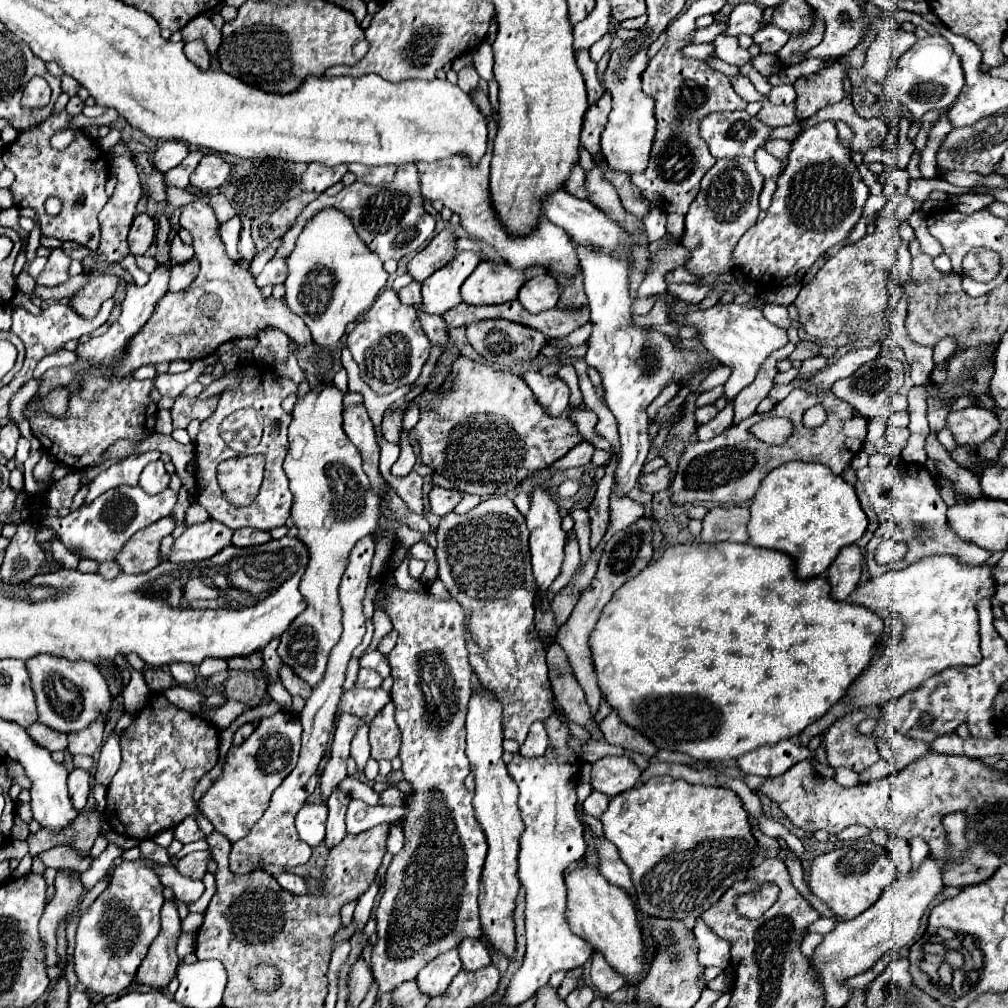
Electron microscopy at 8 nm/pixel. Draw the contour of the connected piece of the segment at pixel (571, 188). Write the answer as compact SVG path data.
M576 166L574 170L572 170L572 174L570 174L570 178L568 178L568 182L564 184L564 188L570 192L570 194L576 194L578 198L585 200L588 196L588 190L586 190L586 186L584 186L584 182L582 182L582 176L580 176L580 166Z

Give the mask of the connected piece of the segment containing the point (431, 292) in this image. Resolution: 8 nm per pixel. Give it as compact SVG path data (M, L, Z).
M472 250L458 252L446 266L438 268L422 282L422 308L430 314L444 314L462 302L460 286L480 264Z

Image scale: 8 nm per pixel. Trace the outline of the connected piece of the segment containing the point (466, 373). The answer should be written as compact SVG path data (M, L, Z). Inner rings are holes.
M458 356L458 358L450 364L450 374L448 374L448 378L450 378L450 382L452 382L448 390L444 390L442 386L440 386L436 392L424 390L422 394L418 394L418 396L408 404L408 408L410 408L412 404L418 404L418 406L420 406L420 420L418 420L418 424L408 432L408 440L410 440L410 442L416 440L416 442L420 444L420 458L422 458L422 462L424 462L426 466L430 466L436 474L448 478L460 492L466 492L466 494L478 494L478 496L482 496L482 498L488 498L488 496L494 496L494 494L498 494L498 496L500 496L500 494L506 494L506 492L514 490L522 480L526 480L526 478L534 476L536 472L548 468L554 460L562 458L570 448L574 448L578 442L584 440L584 438L580 436L580 432L576 430L576 426L572 424L572 420L568 418L572 406L568 406L566 412L560 414L560 416L556 416L556 418L546 416L544 410L540 408L538 400L534 398L532 390L528 388L528 384L526 384L522 378L518 378L516 374L510 374L510 372L498 372L498 370L492 370L490 366L486 366L486 364L482 364L482 362L474 362L474 360L466 358L466 356Z

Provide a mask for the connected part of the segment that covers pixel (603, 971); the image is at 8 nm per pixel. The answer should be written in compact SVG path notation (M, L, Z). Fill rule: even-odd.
M598 952L592 956L590 978L600 996L608 996L614 990L624 986L624 980L620 980L620 976L616 976L616 972L612 972L612 968L608 968L608 964L604 964L604 956L600 956Z

